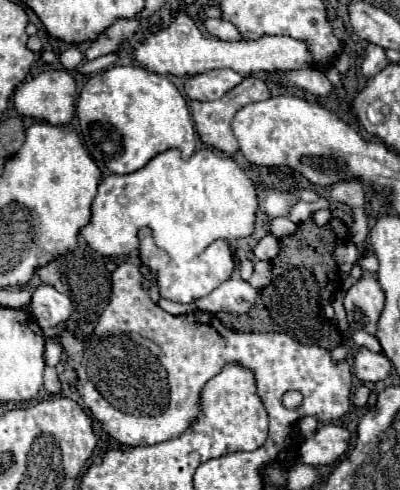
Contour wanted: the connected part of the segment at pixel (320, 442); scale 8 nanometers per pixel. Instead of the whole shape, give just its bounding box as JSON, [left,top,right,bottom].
[299,424,351,466]

